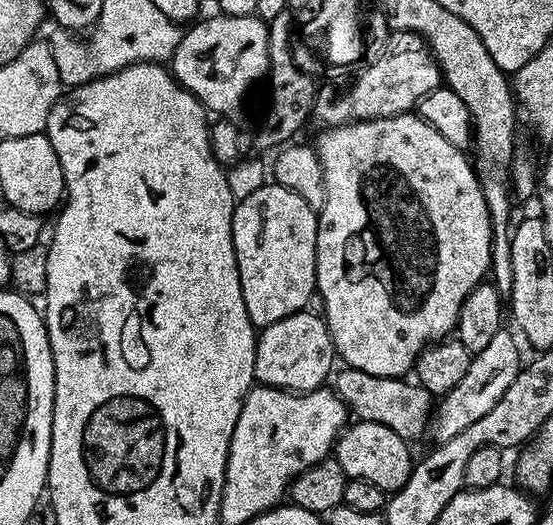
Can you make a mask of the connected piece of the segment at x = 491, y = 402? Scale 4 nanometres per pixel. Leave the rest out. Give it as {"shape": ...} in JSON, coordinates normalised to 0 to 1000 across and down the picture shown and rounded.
{"shape":[[[901,629],[897,640],[890,640],[888,651],[852,680],[839,724],[832,724],[832,731],[825,731],[817,747],[797,752],[788,773],[788,794],[781,804],[787,844],[817,838],[825,823],[839,823],[839,815],[861,808],[861,800],[872,798],[873,792],[882,792],[882,785],[890,785],[890,777],[904,770],[904,754],[911,754],[911,747],[926,739],[926,724],[933,724],[933,716],[944,705],[948,680],[944,682],[942,670],[937,669],[939,646],[928,634],[922,638],[919,629]]]}

